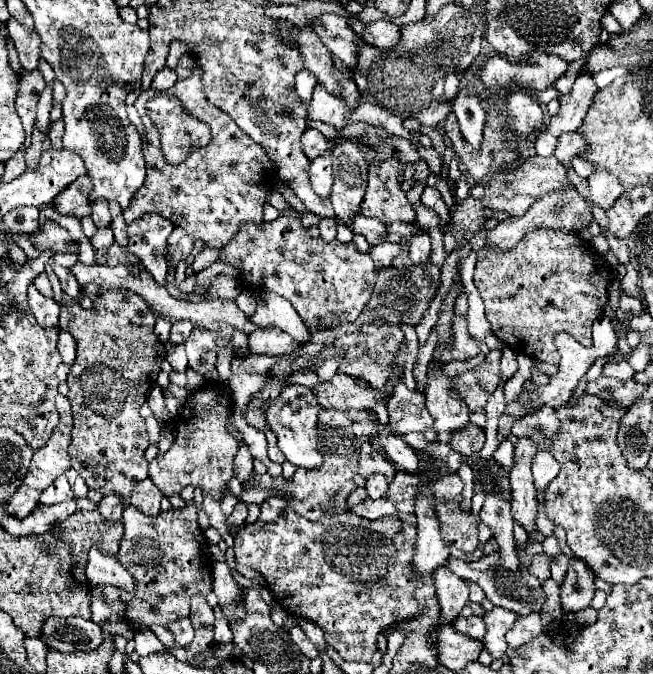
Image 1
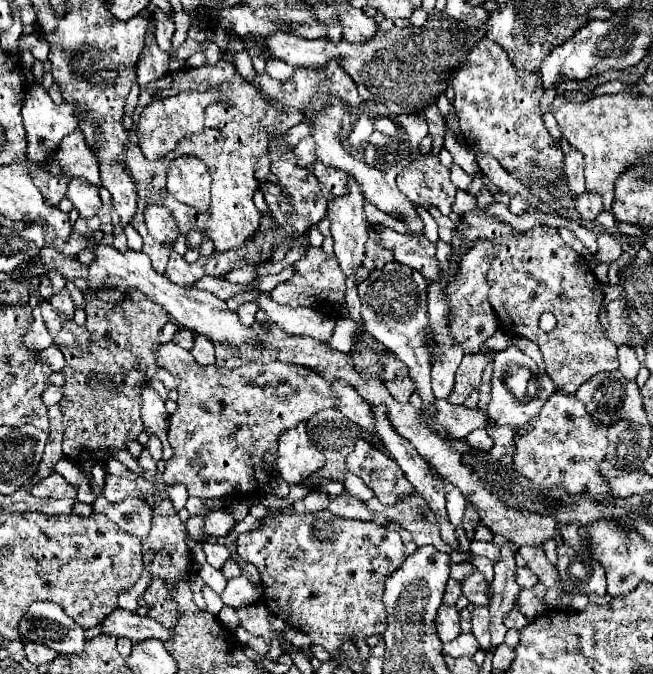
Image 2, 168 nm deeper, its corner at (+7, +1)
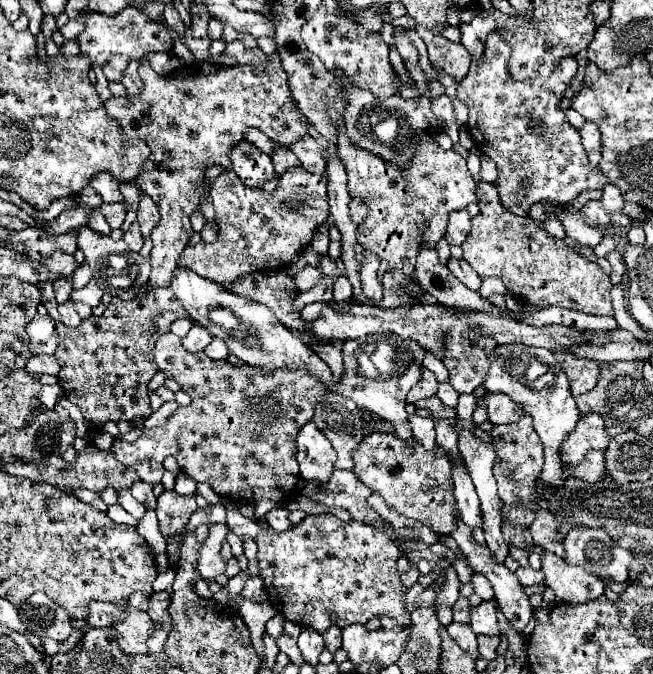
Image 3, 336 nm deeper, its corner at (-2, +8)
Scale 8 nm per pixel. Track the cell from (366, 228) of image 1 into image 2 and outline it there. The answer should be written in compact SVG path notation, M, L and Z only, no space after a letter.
M378 225L376 231L380 237L380 245L394 249L394 257L398 263L414 267L416 271L426 275L428 281L438 279L438 273L442 273L442 271L438 267L440 263L436 259L436 247L424 235L406 237L392 229L386 229L382 225Z

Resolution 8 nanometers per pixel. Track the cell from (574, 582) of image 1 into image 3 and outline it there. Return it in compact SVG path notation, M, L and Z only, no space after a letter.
M573 528L563 540L563 560L597 574L601 580L627 582L631 550L623 550L603 530Z

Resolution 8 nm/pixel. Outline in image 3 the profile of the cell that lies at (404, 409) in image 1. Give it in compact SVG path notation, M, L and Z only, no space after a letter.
M483 394L481 402L485 404L485 412L487 412L487 420L491 424L511 424L515 420L519 420L523 414L515 408L515 402L511 398L507 398L507 394Z

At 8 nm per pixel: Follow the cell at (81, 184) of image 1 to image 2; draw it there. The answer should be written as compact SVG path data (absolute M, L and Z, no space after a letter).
M76 177L70 181L66 197L74 203L80 217L94 217L98 213L98 209L102 207L98 187L92 185L90 181L82 179L82 177Z

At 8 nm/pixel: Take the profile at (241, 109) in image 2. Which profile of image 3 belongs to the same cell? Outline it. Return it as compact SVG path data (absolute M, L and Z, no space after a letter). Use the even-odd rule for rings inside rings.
M269 56L269 68L265 74L253 74L247 66L223 66L211 62L195 61L176 69L172 74L155 74L151 68L143 68L141 78L145 90L139 98L109 98L105 102L107 116L119 120L119 132L123 140L143 138L151 150L143 170L131 178L139 190L153 198L159 208L159 222L151 232L151 286L169 286L171 272L177 268L179 254L189 246L193 234L189 216L201 210L201 202L209 196L213 180L231 170L229 150L245 140L249 126L265 132L281 145L290 145L309 134L303 122L289 86L287 72L279 62L279 56ZM195 102L195 108L187 108Z

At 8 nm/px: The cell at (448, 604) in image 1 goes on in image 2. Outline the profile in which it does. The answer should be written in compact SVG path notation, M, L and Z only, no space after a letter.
M440 607L438 617L436 617L436 629L438 629L438 637L442 643L448 643L460 635L458 621L460 617L458 617L456 607Z

